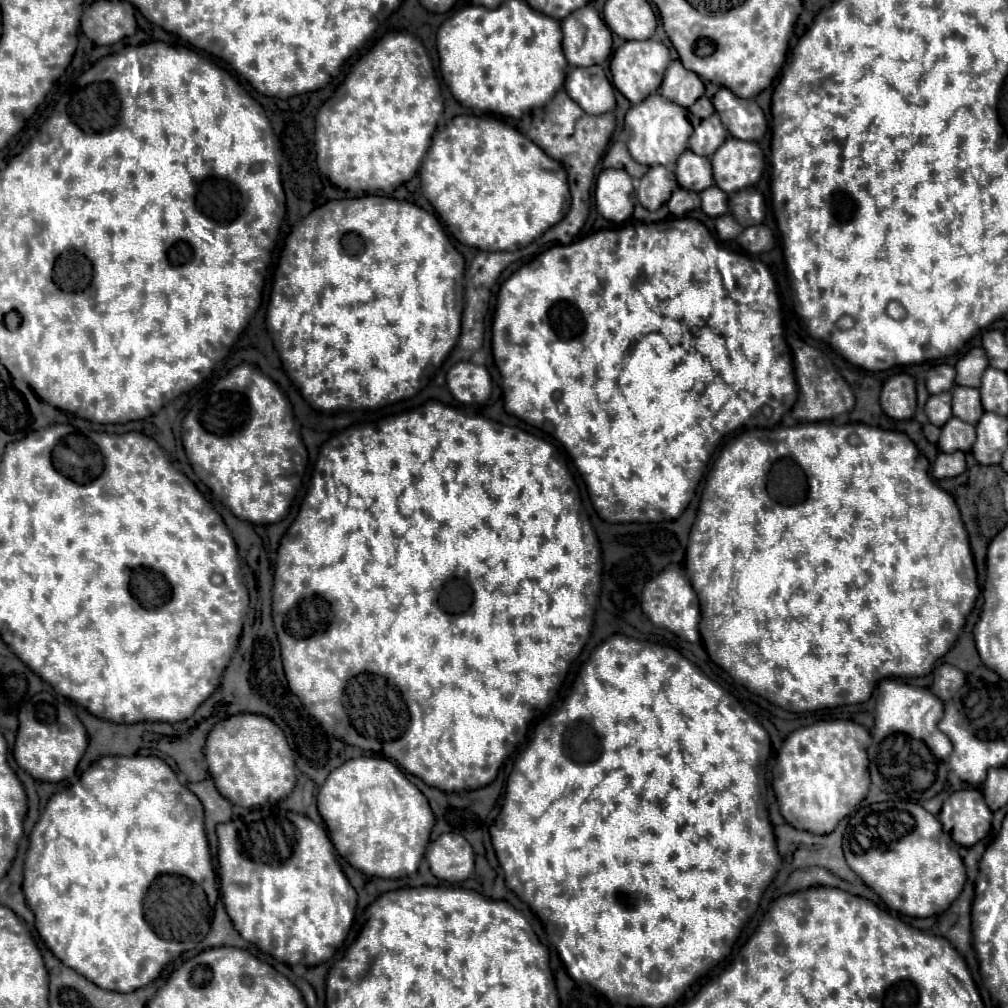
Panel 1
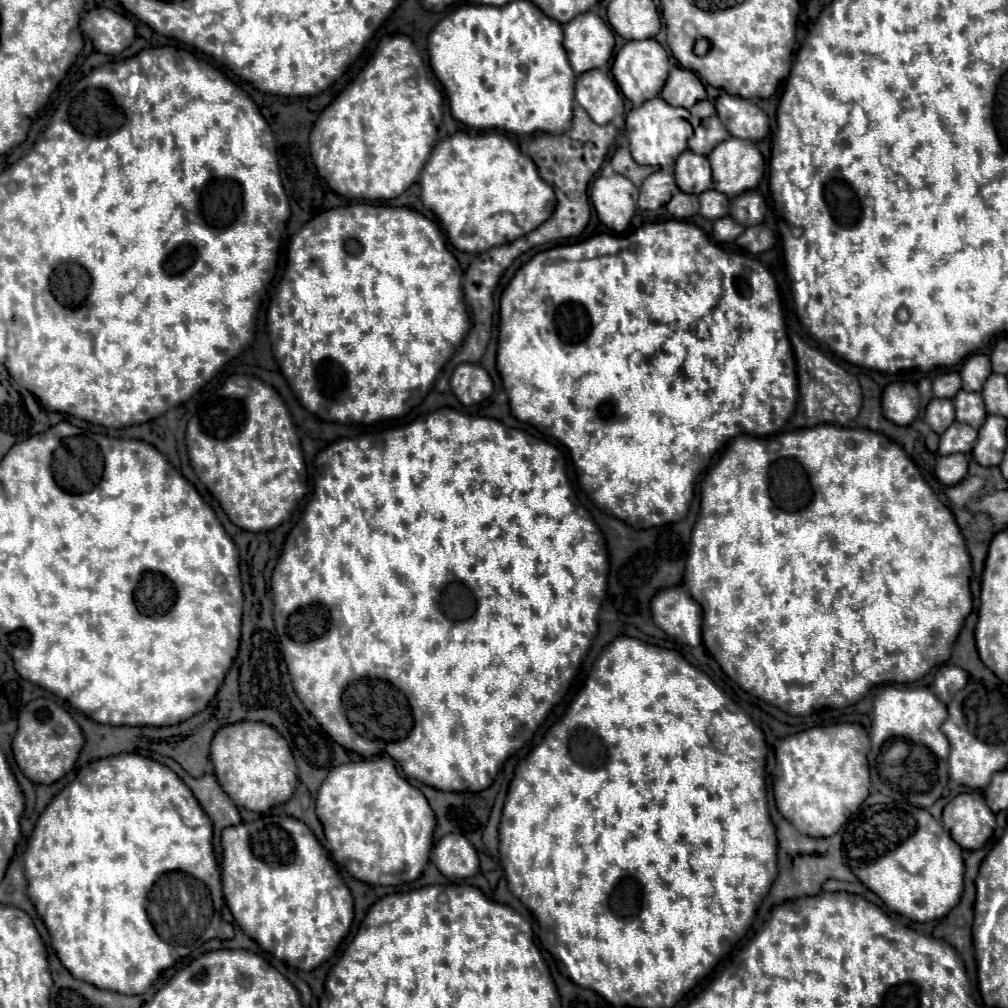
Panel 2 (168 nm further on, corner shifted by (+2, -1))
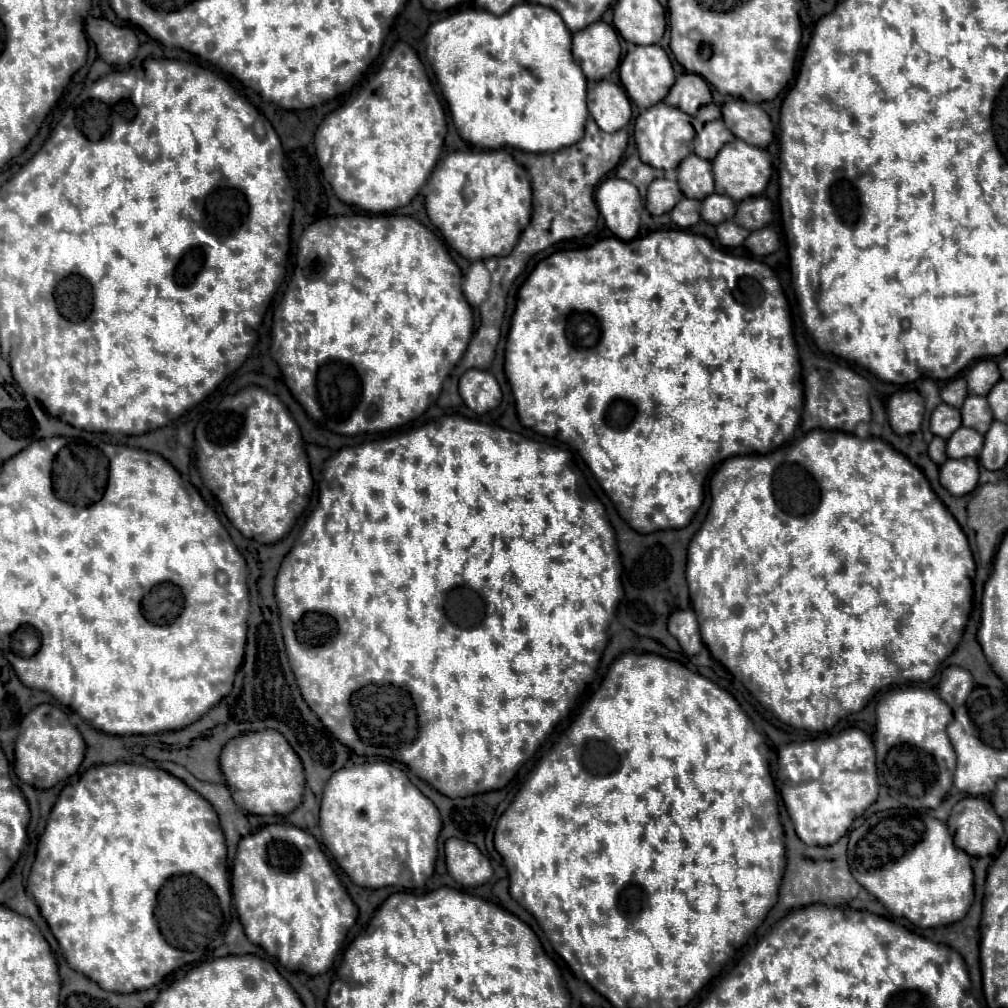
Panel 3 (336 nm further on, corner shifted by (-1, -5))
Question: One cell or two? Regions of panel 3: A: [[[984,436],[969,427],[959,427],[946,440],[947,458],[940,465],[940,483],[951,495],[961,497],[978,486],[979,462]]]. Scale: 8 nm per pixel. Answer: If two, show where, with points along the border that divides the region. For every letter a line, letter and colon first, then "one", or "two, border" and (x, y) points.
A: two, border (948, 458), (965, 456), (977, 458)

